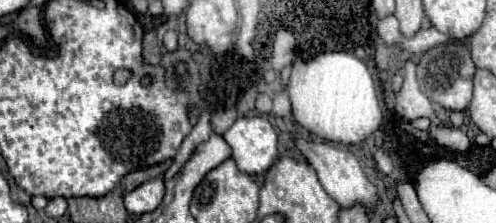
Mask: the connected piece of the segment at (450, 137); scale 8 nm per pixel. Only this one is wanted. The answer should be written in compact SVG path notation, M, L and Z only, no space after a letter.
M432 124L430 134L436 138L436 142L446 144L446 148L454 150L454 152L468 152L472 148L472 140L468 138L468 134L460 128L436 128Z

